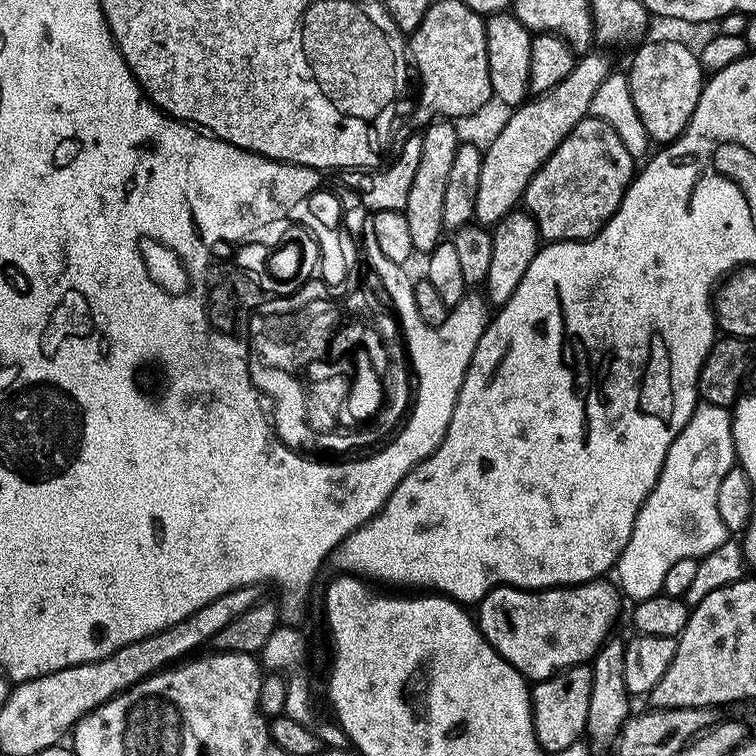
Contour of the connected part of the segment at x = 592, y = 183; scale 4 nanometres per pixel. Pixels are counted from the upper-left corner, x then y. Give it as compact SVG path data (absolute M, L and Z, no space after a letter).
M591 114L582 122L578 122L578 126L574 126L569 136L552 151L547 162L533 174L532 181L524 191L523 207L538 226L541 241L575 242L597 236L606 221L618 210L626 190L632 184L632 164L634 158L630 150L622 146L622 138L614 134L614 126L606 126L606 122Z

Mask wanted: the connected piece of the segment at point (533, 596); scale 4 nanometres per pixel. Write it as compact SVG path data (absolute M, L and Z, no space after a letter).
M597 578L586 584L569 584L558 588L543 590L525 590L501 586L491 588L478 601L478 623L480 632L494 646L494 650L510 666L517 668L529 682L545 680L575 664L588 664L596 655L605 640L613 635L612 627L616 624L616 615L620 612L621 593L615 583L607 584L607 579Z

